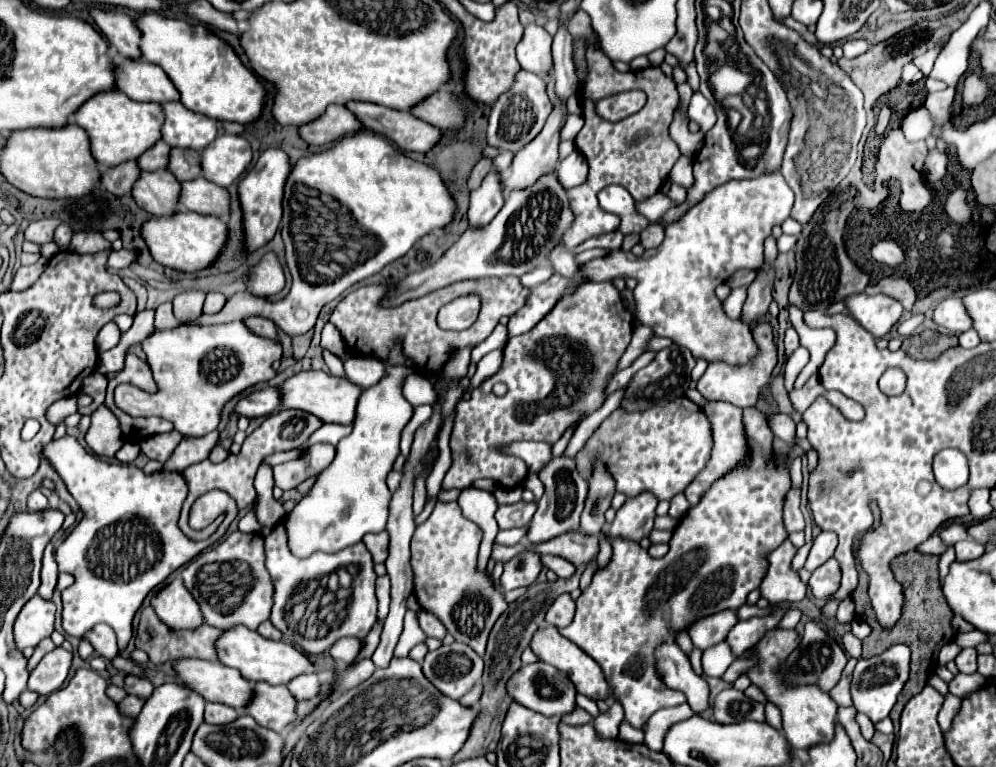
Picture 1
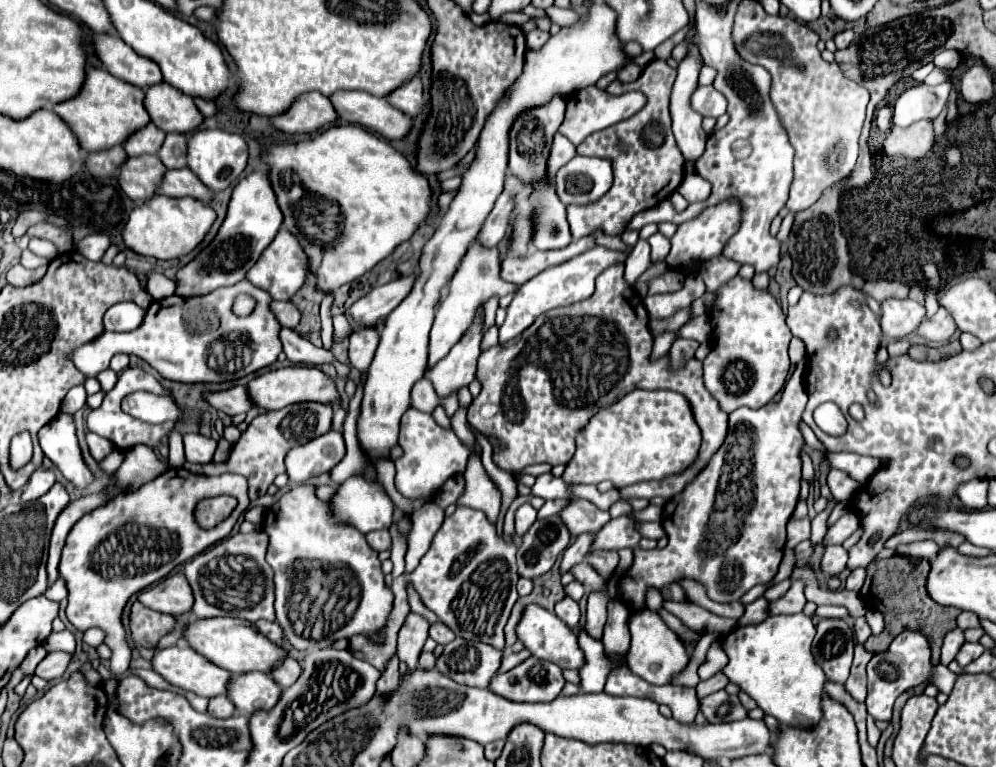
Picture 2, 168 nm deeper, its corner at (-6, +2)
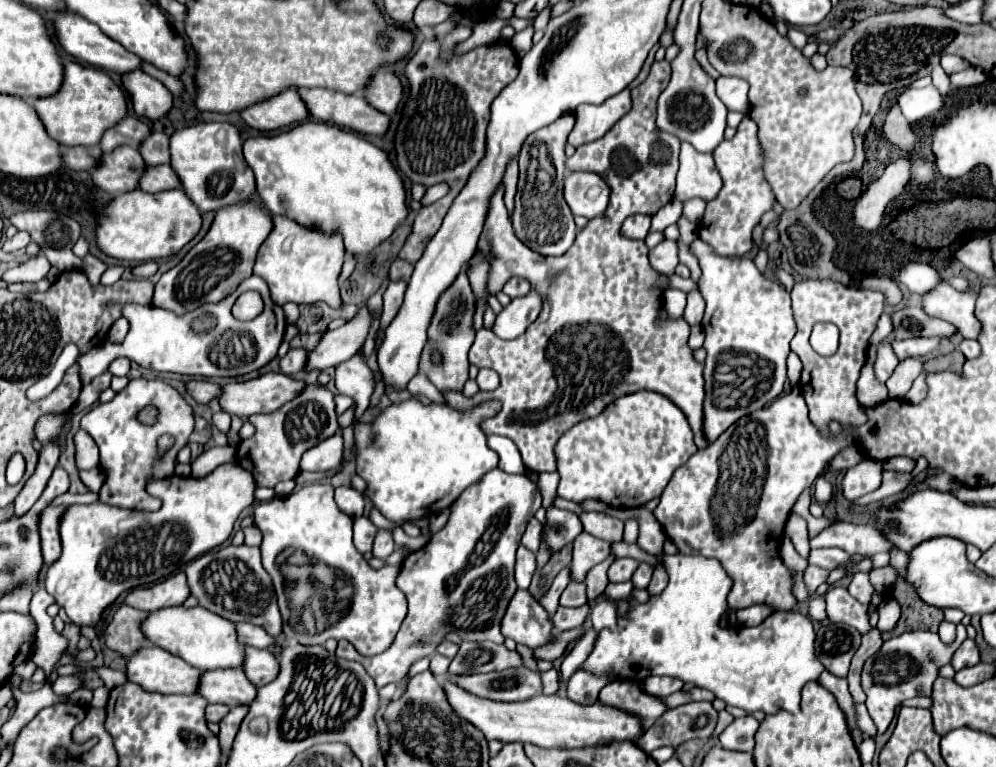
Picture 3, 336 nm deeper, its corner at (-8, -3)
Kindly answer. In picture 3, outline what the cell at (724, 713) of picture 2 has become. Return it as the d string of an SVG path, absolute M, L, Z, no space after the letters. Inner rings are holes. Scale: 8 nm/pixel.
M688 702L664 712L648 728L648 732L644 732L642 740L652 750L660 746L676 748L690 738L708 740L716 728L716 720L718 712L710 706L710 702Z

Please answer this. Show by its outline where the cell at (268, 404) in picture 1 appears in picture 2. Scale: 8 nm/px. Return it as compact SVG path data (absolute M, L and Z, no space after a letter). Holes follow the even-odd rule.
M234 385L224 391L208 391L204 393L204 399L218 411L224 411L226 415L236 415L236 413L246 413L252 409L246 387L244 385Z

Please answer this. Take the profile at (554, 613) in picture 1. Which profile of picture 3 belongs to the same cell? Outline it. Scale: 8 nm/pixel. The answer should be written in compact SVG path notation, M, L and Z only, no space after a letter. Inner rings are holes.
M560 606L556 610L556 614L552 616L552 622L560 632L566 632L566 630L580 628L584 624L586 616L588 616L588 606L580 606L580 608L562 608Z

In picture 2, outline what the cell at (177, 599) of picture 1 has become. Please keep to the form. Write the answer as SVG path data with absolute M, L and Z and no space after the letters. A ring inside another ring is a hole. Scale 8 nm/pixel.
M178 571L178 573L168 575L158 585L148 587L142 593L138 593L138 601L154 611L176 615L176 613L190 611L194 597L192 597L192 589L184 573Z

